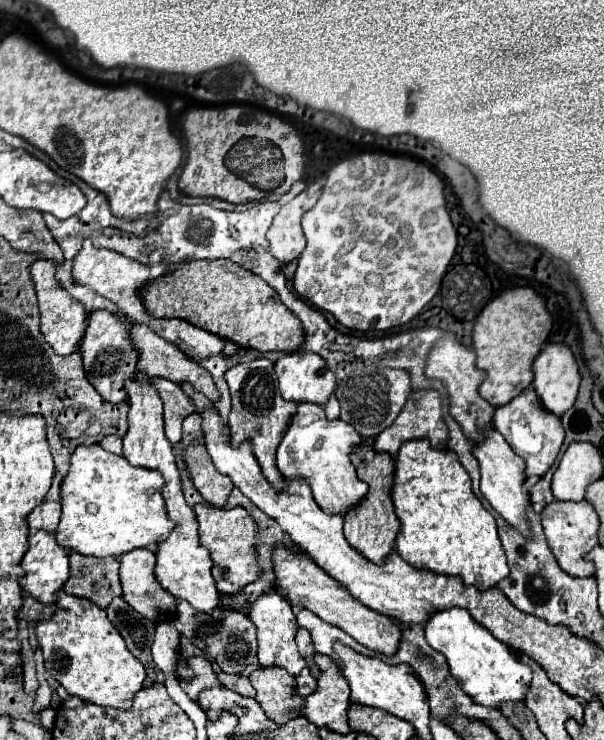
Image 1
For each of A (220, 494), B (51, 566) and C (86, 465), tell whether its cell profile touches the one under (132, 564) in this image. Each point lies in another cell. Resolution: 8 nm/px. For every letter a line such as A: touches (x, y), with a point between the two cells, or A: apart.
A: apart
B: apart
C: touches (136, 549)

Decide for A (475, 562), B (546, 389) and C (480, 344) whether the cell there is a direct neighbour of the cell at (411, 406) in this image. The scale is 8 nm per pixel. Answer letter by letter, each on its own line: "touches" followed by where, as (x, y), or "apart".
A: touches (419, 439)
B: apart
C: apart

